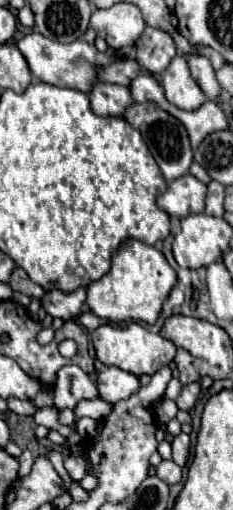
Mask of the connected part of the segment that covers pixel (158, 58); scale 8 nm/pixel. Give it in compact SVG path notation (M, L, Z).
M147 27L135 43L137 47L137 63L141 69L147 69L153 75L159 75L167 69L169 61L177 55L177 47L173 39L155 27Z

